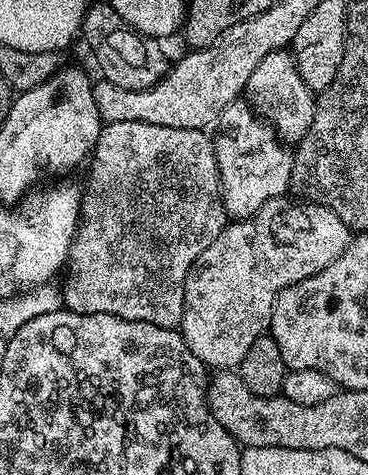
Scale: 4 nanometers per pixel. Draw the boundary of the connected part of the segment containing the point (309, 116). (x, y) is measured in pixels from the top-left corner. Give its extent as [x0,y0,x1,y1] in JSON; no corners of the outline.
[246,49,317,144]

